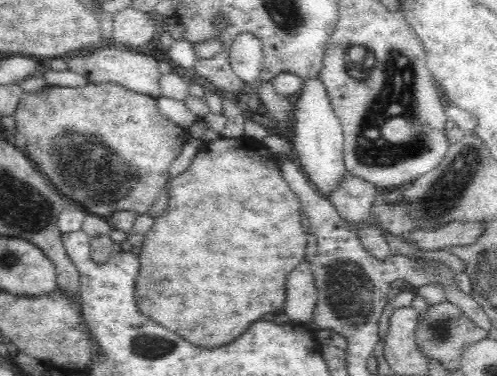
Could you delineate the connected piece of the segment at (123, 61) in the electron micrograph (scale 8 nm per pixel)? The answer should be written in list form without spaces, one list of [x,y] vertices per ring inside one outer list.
[[[101,45],[97,49],[91,49],[87,53],[77,53],[75,57],[65,57],[65,63],[69,71],[83,75],[89,83],[101,85],[101,83],[117,83],[127,91],[139,93],[139,95],[149,95],[153,99],[161,97],[161,71],[159,63],[151,57],[145,55],[141,49],[117,49],[113,45]]]

